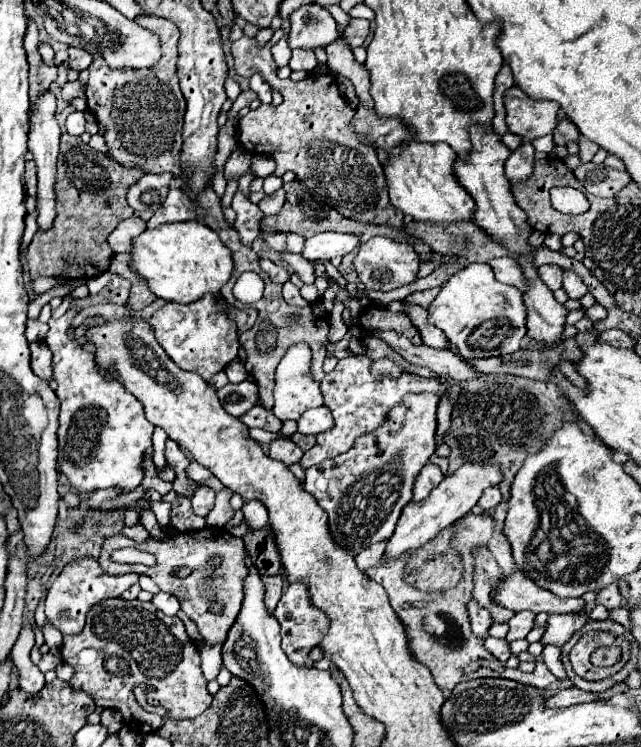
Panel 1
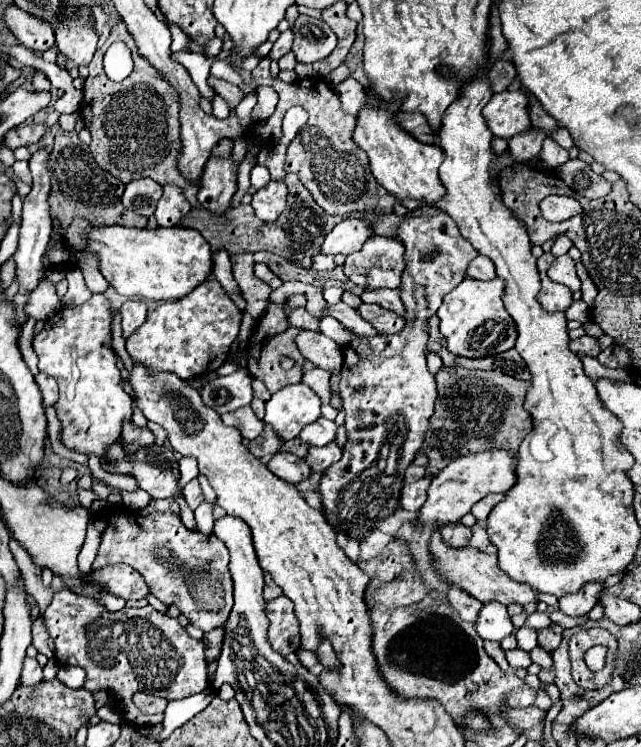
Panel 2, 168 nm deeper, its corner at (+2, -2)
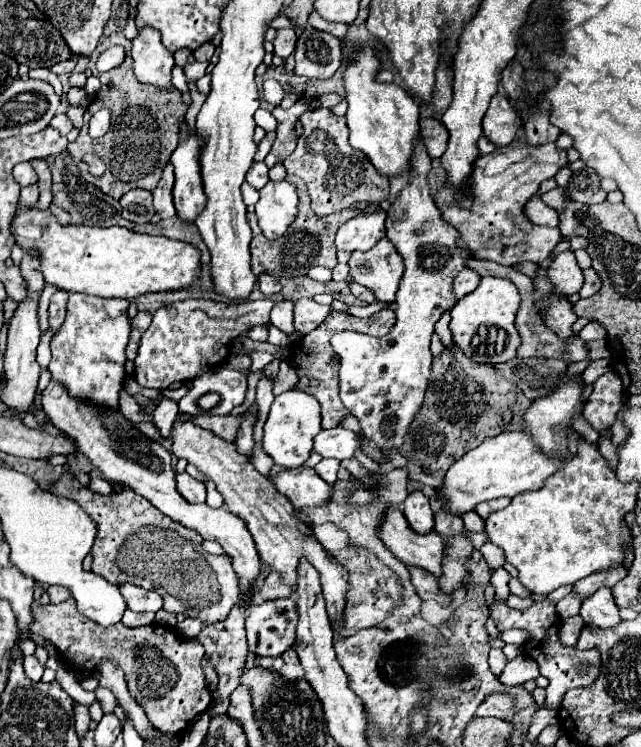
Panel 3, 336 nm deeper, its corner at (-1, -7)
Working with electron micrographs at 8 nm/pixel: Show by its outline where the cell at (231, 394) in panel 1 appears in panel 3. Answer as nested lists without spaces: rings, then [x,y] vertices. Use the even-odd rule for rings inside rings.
[[[220,367],[214,371],[206,371],[204,375],[198,375],[196,379],[192,379],[190,389],[180,399],[178,407],[186,415],[200,415],[200,413],[226,415],[230,409],[244,403],[244,395],[246,395],[246,375],[240,371]],[[206,393],[218,393],[220,401],[212,409],[202,411],[198,407],[198,399]]]

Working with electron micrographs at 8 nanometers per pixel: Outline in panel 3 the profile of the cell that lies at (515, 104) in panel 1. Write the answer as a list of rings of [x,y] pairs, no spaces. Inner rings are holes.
[[[494,95],[490,99],[488,111],[482,119],[484,137],[490,143],[494,143],[496,147],[504,147],[504,145],[512,143],[518,129],[520,129],[520,119],[518,119],[514,107],[510,105],[510,101],[506,97]]]

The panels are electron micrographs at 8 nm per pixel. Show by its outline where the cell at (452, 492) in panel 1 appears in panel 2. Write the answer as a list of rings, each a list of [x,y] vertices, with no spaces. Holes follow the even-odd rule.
[[[491,450],[481,454],[461,456],[449,462],[437,476],[433,476],[427,490],[427,502],[417,514],[417,526],[445,526],[459,522],[475,502],[485,498],[491,492],[507,492],[515,484],[513,458],[505,450]]]

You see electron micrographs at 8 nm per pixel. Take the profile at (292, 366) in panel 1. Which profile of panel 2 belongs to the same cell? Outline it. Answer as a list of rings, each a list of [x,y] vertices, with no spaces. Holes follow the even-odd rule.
[[[303,382],[291,384],[271,396],[263,420],[271,424],[283,440],[291,440],[305,424],[315,422],[321,416],[319,408],[321,400],[309,386]]]

